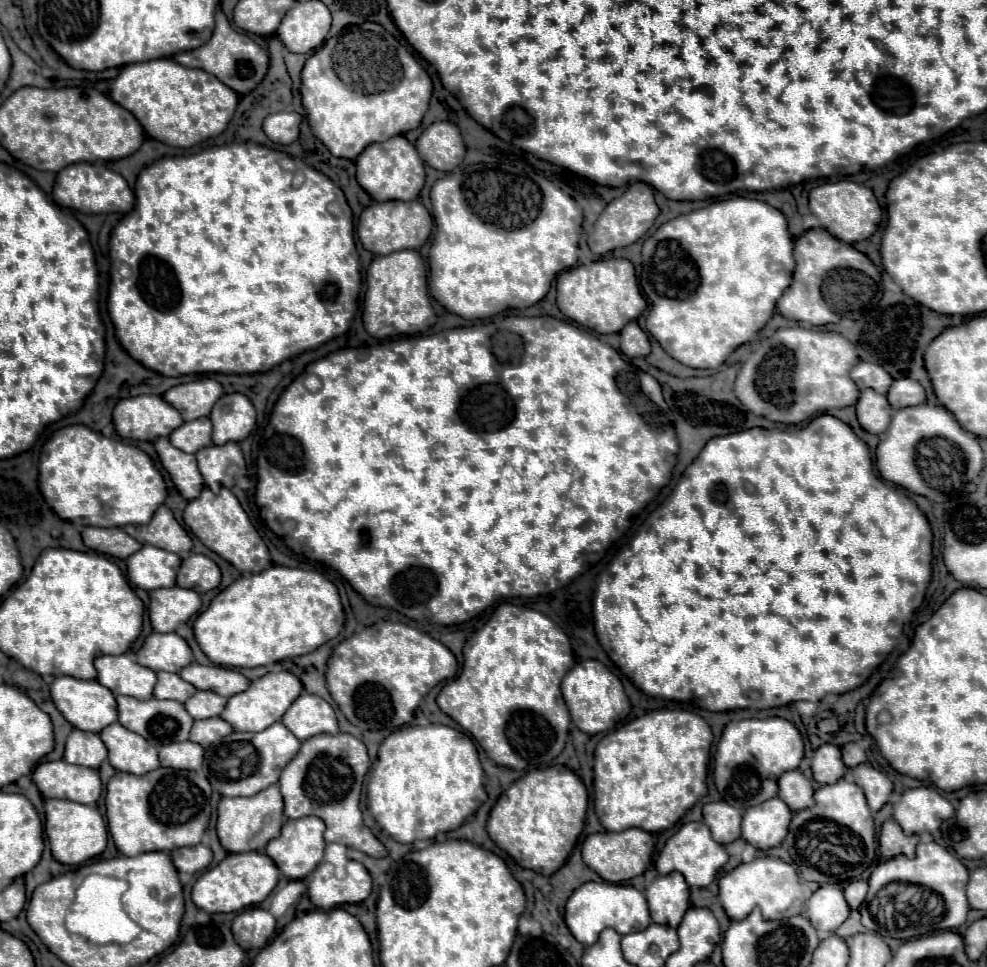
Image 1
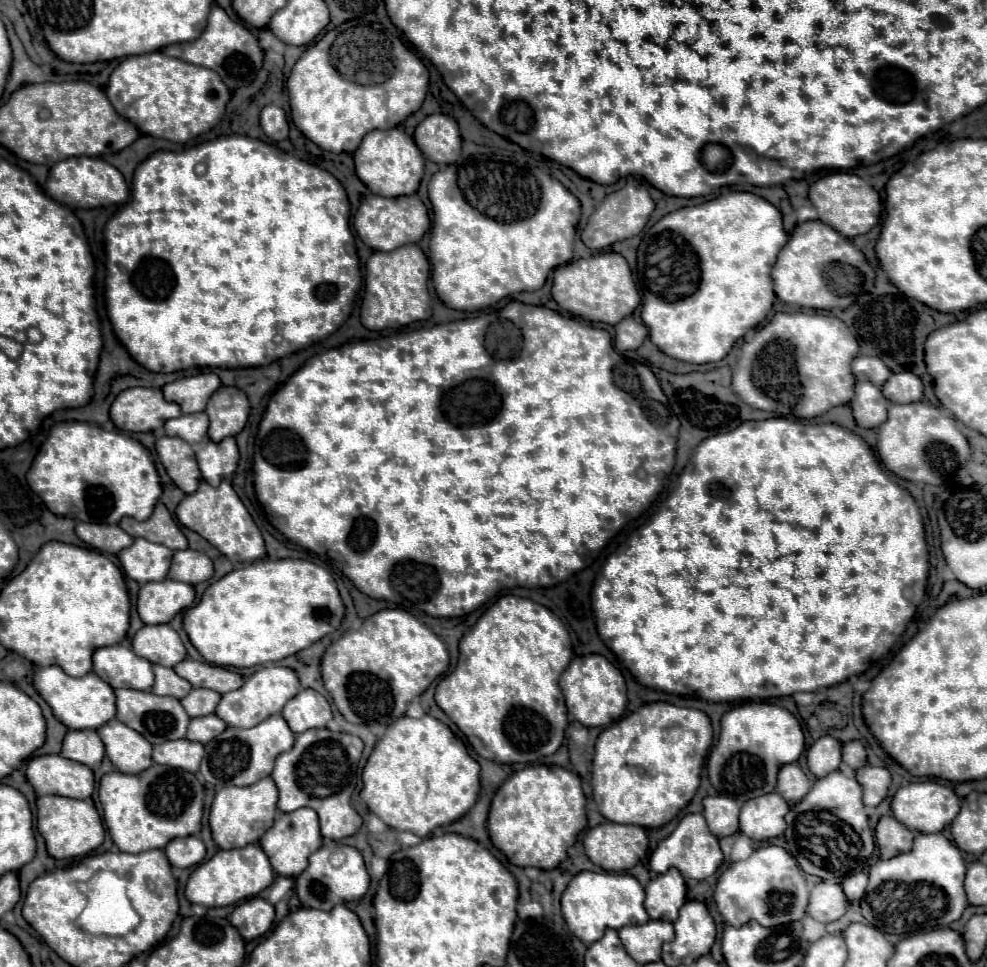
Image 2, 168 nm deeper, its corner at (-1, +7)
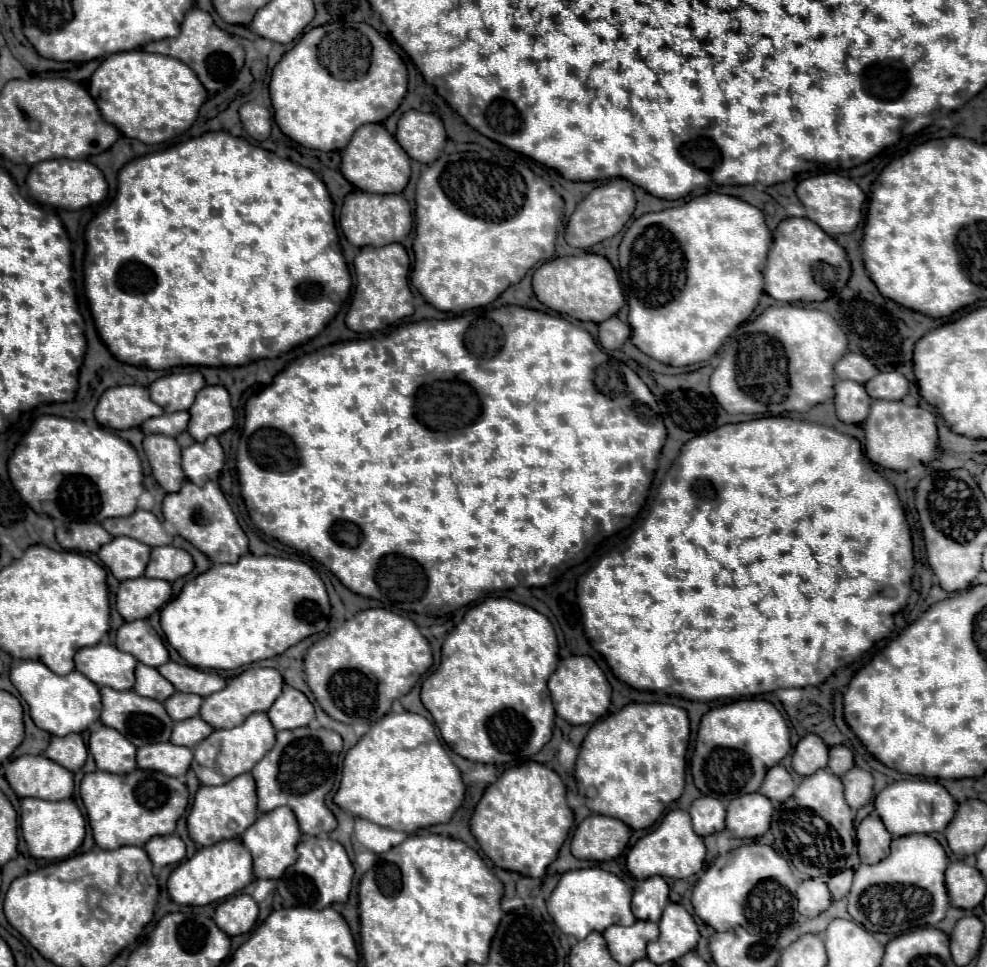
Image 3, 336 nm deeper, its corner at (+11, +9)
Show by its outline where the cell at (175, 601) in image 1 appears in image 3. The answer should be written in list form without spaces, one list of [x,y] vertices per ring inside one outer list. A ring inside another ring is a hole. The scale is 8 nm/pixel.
[[[137,577],[121,581],[117,589],[117,611],[125,621],[147,619],[171,597],[171,585],[163,579]]]

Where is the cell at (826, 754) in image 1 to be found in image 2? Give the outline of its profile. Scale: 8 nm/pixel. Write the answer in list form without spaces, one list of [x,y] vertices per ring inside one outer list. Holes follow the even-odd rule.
[[[831,735],[817,739],[807,751],[807,765],[815,777],[825,777],[839,769],[841,763],[841,743]]]

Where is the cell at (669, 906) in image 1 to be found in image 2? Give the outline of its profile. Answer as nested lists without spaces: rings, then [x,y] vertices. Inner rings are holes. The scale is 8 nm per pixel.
[[[669,869],[669,873],[661,873],[649,881],[645,893],[645,909],[651,919],[675,921],[681,905],[687,899],[687,885],[677,869]]]

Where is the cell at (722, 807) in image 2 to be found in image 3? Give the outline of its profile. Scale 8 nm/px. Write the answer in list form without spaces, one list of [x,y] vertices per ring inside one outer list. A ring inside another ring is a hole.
[[[699,797],[693,801],[689,815],[693,819],[693,831],[701,837],[725,829],[725,805],[715,797]]]

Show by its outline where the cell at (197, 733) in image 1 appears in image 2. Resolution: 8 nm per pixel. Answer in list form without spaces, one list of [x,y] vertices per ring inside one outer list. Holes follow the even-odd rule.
[[[205,715],[205,717],[195,717],[189,723],[189,731],[187,731],[187,739],[191,741],[199,741],[199,743],[207,743],[213,737],[217,737],[219,733],[223,733],[227,729],[227,723],[223,719],[219,719],[217,715]]]

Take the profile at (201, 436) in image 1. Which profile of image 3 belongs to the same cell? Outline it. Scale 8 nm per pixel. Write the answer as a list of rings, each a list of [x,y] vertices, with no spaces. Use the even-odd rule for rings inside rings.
[[[177,411],[177,413],[165,413],[153,419],[147,419],[141,429],[149,431],[149,433],[161,433],[161,435],[169,435],[169,437],[177,437],[179,433],[183,433],[187,429],[189,423],[189,413],[187,411]]]

